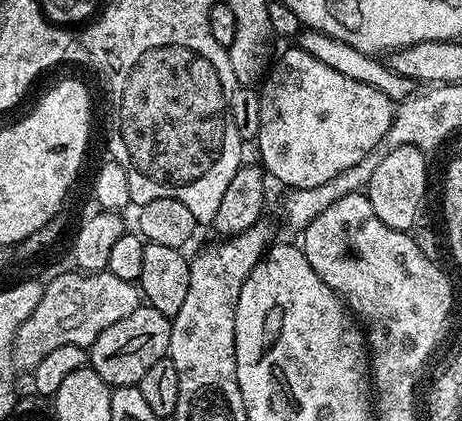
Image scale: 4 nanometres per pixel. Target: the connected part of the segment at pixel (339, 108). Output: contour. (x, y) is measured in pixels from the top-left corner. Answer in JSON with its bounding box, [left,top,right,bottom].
[255,46,395,190]

